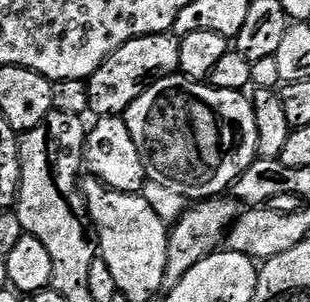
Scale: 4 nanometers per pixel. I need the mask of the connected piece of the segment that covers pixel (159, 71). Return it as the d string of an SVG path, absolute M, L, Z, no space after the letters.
M172 33L148 34L142 38L132 38L123 44L102 64L87 83L89 86L89 110L97 116L121 116L125 110L151 88L164 78L178 73L179 50L181 43Z

